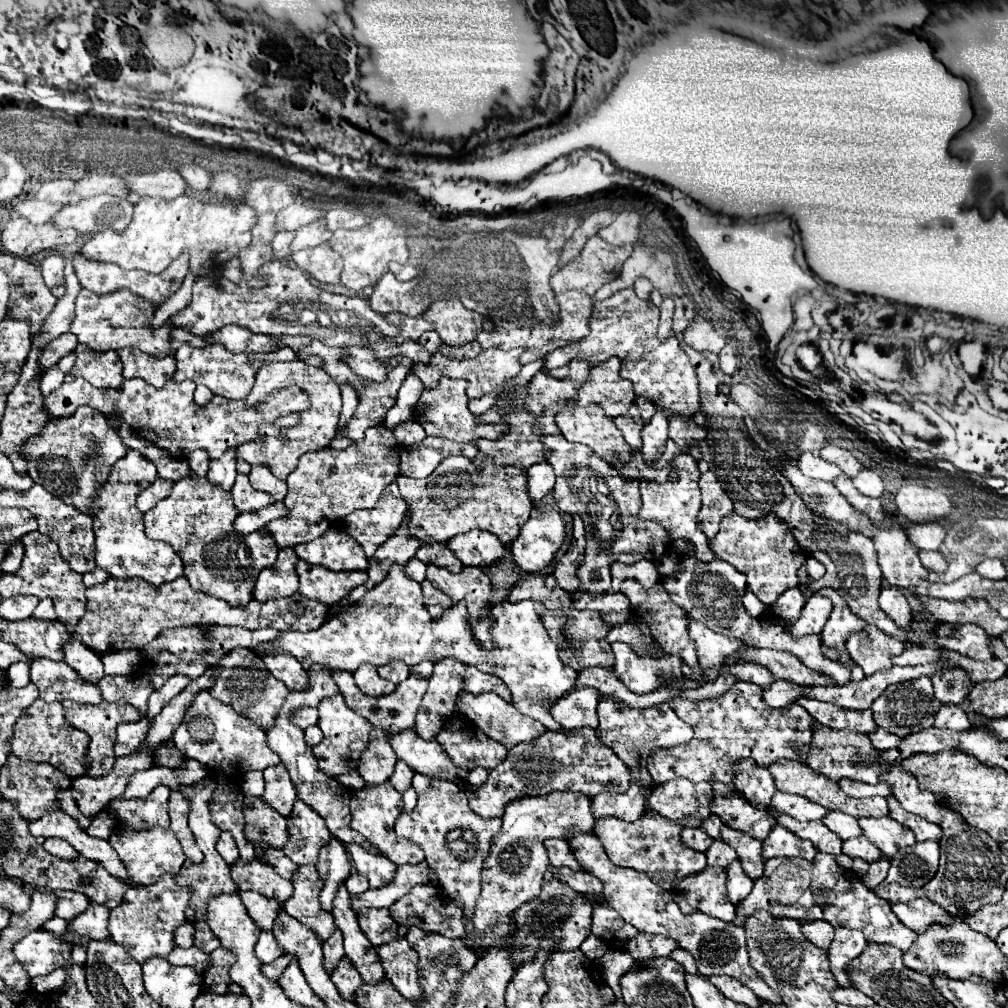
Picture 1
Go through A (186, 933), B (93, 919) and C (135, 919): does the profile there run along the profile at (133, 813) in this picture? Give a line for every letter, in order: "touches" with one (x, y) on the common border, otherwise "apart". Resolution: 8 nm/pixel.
A: apart
B: apart
C: apart

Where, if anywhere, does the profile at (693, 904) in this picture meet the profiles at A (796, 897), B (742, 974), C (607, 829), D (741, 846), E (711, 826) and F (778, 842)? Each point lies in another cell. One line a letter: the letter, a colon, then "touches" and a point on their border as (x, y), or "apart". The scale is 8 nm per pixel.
A: touches (735, 913)
B: touches (698, 910)
C: touches (689, 875)
D: apart
E: apart
F: apart

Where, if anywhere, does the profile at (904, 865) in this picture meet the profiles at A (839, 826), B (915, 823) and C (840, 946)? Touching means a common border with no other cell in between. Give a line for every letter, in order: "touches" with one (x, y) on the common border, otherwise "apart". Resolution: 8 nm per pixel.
A: apart
B: touches (927, 840)
C: apart

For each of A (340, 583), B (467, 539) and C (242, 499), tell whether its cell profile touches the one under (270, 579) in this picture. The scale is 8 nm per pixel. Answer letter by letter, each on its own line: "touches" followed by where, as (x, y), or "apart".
A: touches (297, 575)
B: apart
C: apart

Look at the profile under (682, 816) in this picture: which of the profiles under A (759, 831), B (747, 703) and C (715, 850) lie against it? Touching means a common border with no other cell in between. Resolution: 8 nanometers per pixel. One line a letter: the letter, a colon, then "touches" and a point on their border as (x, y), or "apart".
A: touches (712, 803)
B: touches (687, 779)
C: apart

